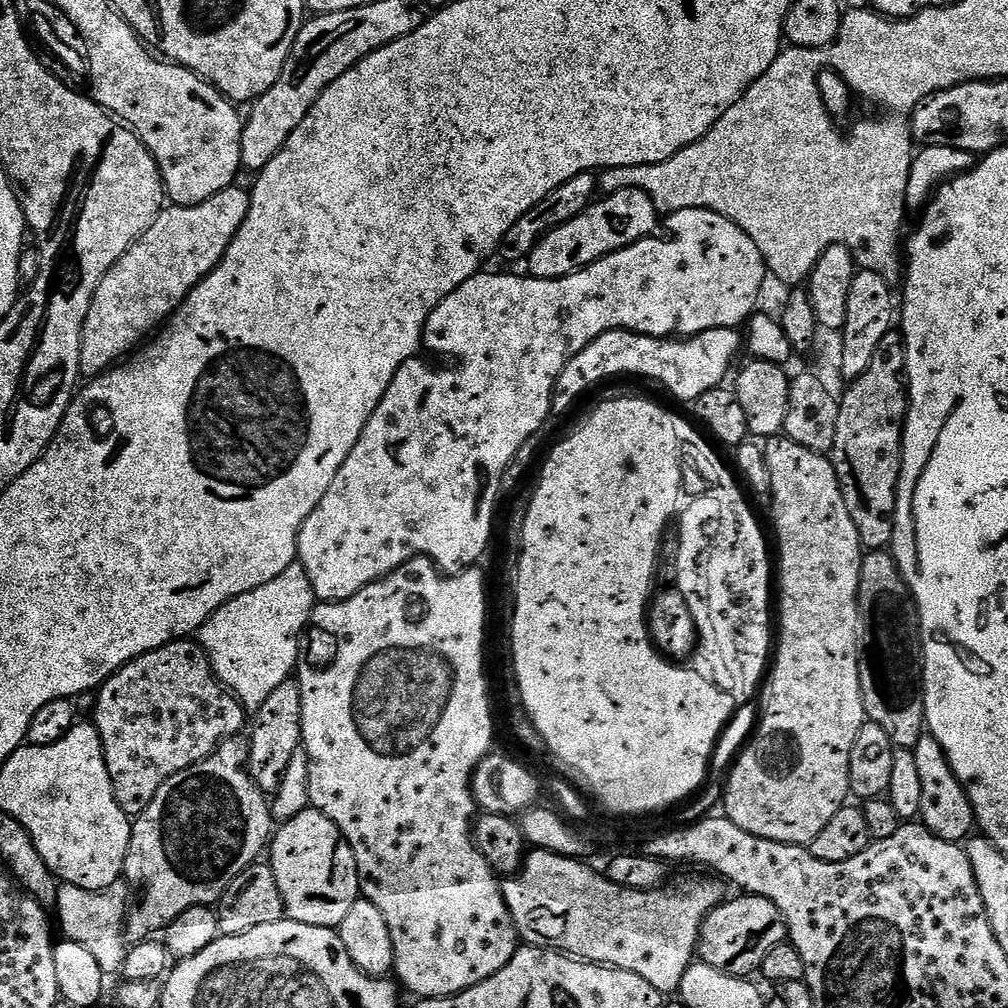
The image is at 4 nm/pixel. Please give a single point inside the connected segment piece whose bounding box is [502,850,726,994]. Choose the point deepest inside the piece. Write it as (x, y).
(557, 902)

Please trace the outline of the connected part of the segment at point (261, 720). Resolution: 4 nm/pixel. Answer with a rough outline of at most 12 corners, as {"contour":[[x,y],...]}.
{"contour":[[292,678],[262,702],[248,772],[274,794],[301,748],[302,690]]}

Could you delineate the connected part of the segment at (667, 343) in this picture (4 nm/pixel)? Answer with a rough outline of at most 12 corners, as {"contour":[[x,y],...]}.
{"contour":[[734,328],[687,338],[614,331],[562,370],[564,416],[611,376],[657,380],[694,402],[742,352]]}

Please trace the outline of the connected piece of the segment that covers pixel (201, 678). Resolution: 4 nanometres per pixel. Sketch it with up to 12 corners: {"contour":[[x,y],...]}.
{"contour":[[192,638],[100,685],[114,798],[144,813],[246,728]]}

